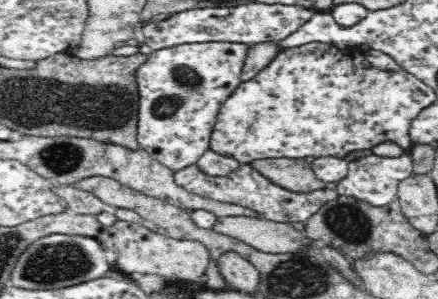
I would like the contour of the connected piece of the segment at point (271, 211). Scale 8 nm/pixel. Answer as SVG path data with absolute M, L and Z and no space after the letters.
M197 164L188 165L179 171L174 172L174 179L177 185L183 187L188 193L197 194L221 203L239 205L250 208L262 215L263 219L279 223L295 223L306 221L320 207L332 199L337 199L337 191L333 189L321 189L310 193L297 193L287 191L283 187L277 186L263 174L255 170L251 164L240 164L235 171L225 177L212 177L201 171Z

